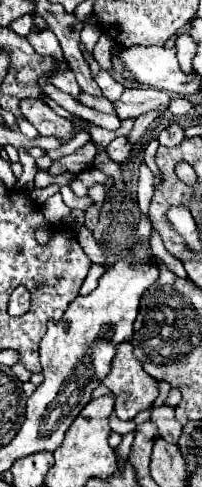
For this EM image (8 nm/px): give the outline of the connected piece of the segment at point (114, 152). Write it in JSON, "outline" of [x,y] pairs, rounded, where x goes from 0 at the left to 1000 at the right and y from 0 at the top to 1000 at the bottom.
{"outline":[[[569,283],[540,300],[530,300],[530,312],[540,312],[540,324],[579,337],[599,337],[609,329],[639,324],[639,312],[649,312],[649,300],[619,283]]]}

